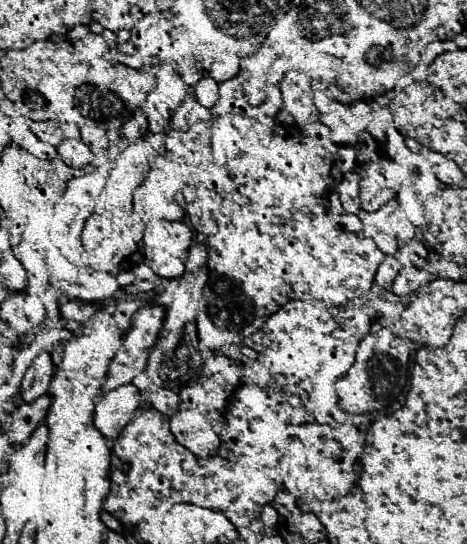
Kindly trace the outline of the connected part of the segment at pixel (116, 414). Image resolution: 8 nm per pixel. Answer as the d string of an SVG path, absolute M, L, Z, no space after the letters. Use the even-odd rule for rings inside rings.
M131 383L93 399L93 427L107 439L115 439L129 423L140 404L140 394Z

